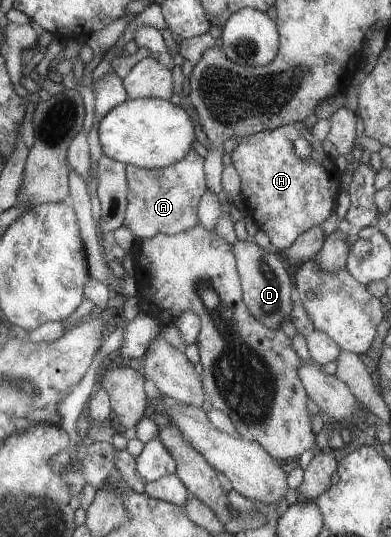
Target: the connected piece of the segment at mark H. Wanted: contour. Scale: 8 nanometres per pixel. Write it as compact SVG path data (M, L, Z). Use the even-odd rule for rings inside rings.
M304 121L291 122L272 130L261 130L260 132L242 137L239 144L232 150L232 166L240 177L239 193L240 202L253 219L258 229L263 231L269 238L272 249L283 253L298 235L307 231L314 225L321 224L335 207L336 196L340 187L340 176L335 163L327 157L327 153L321 149L321 141L313 139L309 133L311 127ZM304 137L311 146L311 151L304 159L297 158L293 152L293 140Z

